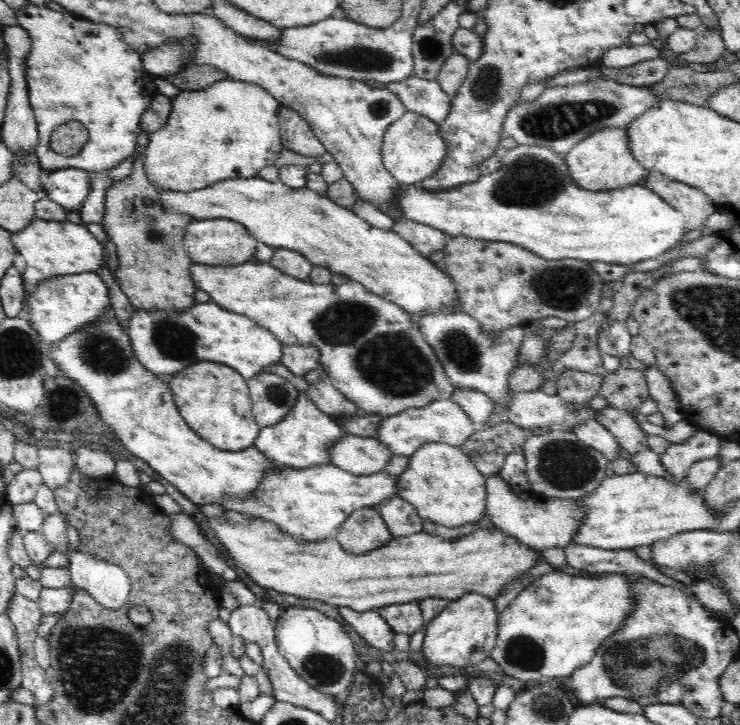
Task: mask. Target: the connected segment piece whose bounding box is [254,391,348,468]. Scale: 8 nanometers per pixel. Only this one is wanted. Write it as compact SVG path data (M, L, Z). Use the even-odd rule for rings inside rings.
M299 391L294 406L280 422L261 427L254 447L274 463L284 463L296 468L308 468L314 464L330 463L327 450L338 437L345 434L348 433L344 433L333 418L316 406L307 391Z

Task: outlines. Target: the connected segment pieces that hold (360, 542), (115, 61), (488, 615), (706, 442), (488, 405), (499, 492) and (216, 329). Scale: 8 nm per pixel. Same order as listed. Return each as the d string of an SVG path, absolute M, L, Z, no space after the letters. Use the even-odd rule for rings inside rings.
M374 506L353 512L340 526L336 538L350 554L366 554L386 546L393 539L382 513Z
M26 3L25 5L16 7L15 9L13 9L13 11L16 19L15 25L23 28L26 31L26 34L28 34L28 38L30 39L30 48L28 54L25 56L24 59L24 74L26 75L29 101L32 110L34 111L34 118L37 122L37 129L39 132L39 141L38 144L35 146L35 152L44 173L64 168L84 170L86 172L102 172L102 170L114 168L116 164L120 164L120 162L126 160L128 156L134 154L134 150L136 150L136 139L138 133L142 130L142 125L140 125L140 118L142 118L144 112L148 110L148 106L150 106L153 96L157 93L156 85L154 83L156 76L146 70L142 57L140 57L135 50L132 50L125 42L122 42L118 31L111 26L88 22L87 20L78 18L74 14L66 13L66 11L63 12L52 10L44 5L34 6L33 4ZM68 121L81 122L87 128L89 134L86 144L84 144L84 146L82 147L82 151L74 156L59 154L52 149L51 145L52 133L56 130L58 125L64 124Z
M464 594L462 598L451 601L430 622L425 622L422 657L436 668L462 669L483 664L495 650L499 632L493 599L479 594Z
M696 431L688 442L671 444L664 453L659 454L665 472L662 477L672 486L681 483L695 462L719 457L722 448L720 439L722 438L714 433Z
M456 390L451 399L464 411L476 428L487 427L490 424L488 420L492 420L494 414L498 414L496 404L490 397L475 390Z
M499 476L486 479L486 488L485 512L488 513L497 528L506 535L515 537L538 551L551 546L566 548L570 545L569 540L575 533L583 515L583 508L579 504L575 504L573 499L560 500L534 494L530 500L520 500Z
M192 303L186 309L134 309L127 321L127 331L136 351L136 358L144 363L144 367L157 375L175 375L180 370L199 362L218 362L230 366L248 380L262 372L261 368L281 360L284 346L271 332L258 326L251 318L242 314L234 314L224 310L216 303Z

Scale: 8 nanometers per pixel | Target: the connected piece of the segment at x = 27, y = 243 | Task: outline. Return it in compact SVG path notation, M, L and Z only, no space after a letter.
M35 217L24 230L11 233L10 242L16 253L26 262L23 272L24 282L30 285L38 284L43 278L61 274L78 274L96 271L102 264L102 245L81 224L58 220L40 220Z

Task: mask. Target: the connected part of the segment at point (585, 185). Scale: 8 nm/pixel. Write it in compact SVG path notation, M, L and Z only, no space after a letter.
M624 128L600 130L592 136L578 142L564 155L564 163L568 167L570 179L580 190L600 193L601 191L616 191L628 186L641 184L648 174L640 167L640 163L633 158L629 148L627 132Z

